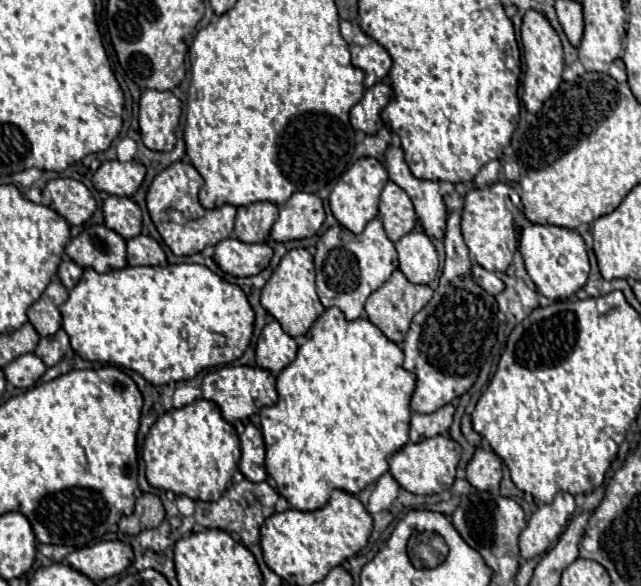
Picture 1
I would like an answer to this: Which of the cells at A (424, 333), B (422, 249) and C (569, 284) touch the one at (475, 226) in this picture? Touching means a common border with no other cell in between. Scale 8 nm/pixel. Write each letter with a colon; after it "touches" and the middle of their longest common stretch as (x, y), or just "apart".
A: touches (463, 239)
B: apart
C: touches (518, 239)

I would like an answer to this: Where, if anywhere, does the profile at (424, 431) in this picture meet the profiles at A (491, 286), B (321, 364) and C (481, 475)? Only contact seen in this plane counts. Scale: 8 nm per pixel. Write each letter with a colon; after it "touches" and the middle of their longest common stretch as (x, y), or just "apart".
A: apart
B: touches (409, 426)
C: apart

